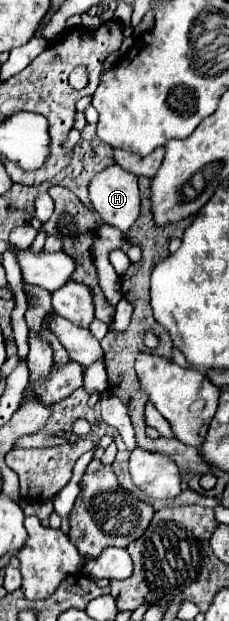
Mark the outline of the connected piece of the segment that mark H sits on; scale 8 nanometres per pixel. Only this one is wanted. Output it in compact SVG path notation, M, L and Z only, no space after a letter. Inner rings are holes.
M117 165L105 167L91 179L89 199L103 223L123 233L139 217L137 177Z

